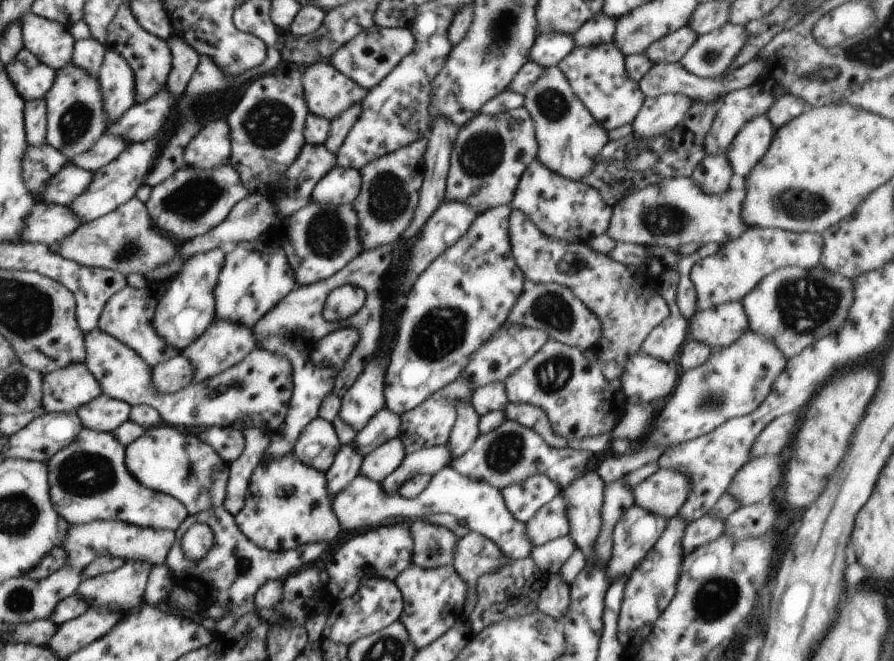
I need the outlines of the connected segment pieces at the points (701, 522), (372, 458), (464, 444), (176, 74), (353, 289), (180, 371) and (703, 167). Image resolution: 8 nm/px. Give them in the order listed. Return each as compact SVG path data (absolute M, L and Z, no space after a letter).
M708 514L690 521L681 540L684 556L722 536L723 522Z
M398 436L391 438L363 458L358 475L380 483L400 466L405 456L402 440Z
M460 404L457 406L457 413L455 425L447 442L452 461L470 450L474 441L481 434L478 428L480 416L473 406Z
M174 34L166 42L172 53L172 72L168 76L166 88L172 98L180 98L198 66L198 54L190 46L184 46L184 42Z
M354 285L333 289L323 308L323 317L330 322L340 322L356 314L365 303L365 292Z
M182 354L151 367L151 383L158 393L174 394L191 384L193 364Z
M725 153L706 155L696 166L691 179L707 195L721 195L730 188L733 170Z

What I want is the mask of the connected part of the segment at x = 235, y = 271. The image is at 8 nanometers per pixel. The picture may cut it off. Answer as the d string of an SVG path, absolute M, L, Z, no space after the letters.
M267 237L259 238L256 240L256 244L240 242L226 256L226 264L224 264L222 272L220 272L218 286L214 290L214 296L216 296L216 319L230 320L230 322L236 322L236 324L252 328L264 314L271 311L278 302L286 298L297 287L294 271L291 270L283 251L278 249L279 252L276 252L276 254L268 252L266 260L264 260L264 246L267 247Z

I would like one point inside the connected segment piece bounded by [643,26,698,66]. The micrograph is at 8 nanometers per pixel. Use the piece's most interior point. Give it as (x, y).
(671, 48)

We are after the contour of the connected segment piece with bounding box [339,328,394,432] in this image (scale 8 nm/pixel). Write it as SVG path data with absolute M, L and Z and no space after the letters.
M384 328L381 332L379 343L371 359L366 363L348 392L341 398L339 416L344 422L350 424L356 432L360 432L366 426L366 423L381 408L385 407L385 376L391 361L391 350L394 344L392 332L394 332L394 328Z

